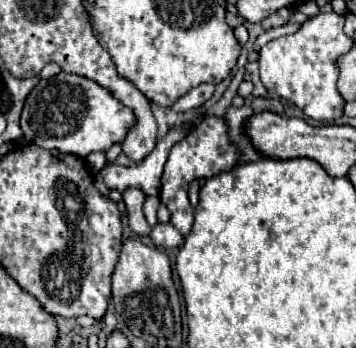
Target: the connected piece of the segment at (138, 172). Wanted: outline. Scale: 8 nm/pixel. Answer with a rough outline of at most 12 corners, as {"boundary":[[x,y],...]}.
{"boundary":[[175,127],[135,167],[107,163],[101,169],[109,189],[141,189],[159,195],[169,149],[185,137]]}

